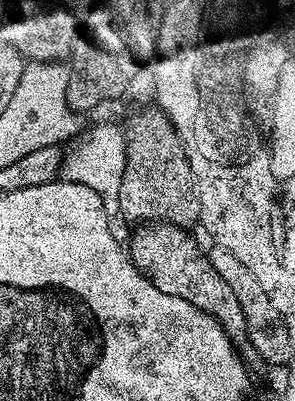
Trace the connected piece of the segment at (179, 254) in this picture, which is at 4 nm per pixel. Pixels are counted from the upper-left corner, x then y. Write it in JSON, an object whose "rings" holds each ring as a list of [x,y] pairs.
{"rings":[[[145,223],[137,226],[132,240],[126,243],[126,250],[132,263],[162,293],[170,293],[170,297],[182,297],[182,301],[190,301],[206,313],[210,313],[222,325],[222,329],[236,346],[236,350],[244,358],[244,362],[252,365],[258,356],[254,345],[248,339],[246,317],[242,313],[242,305],[238,305],[238,297],[234,297],[230,285],[218,277],[218,269],[214,269],[211,258],[200,252],[200,247],[191,239],[189,232],[173,223]]]}

